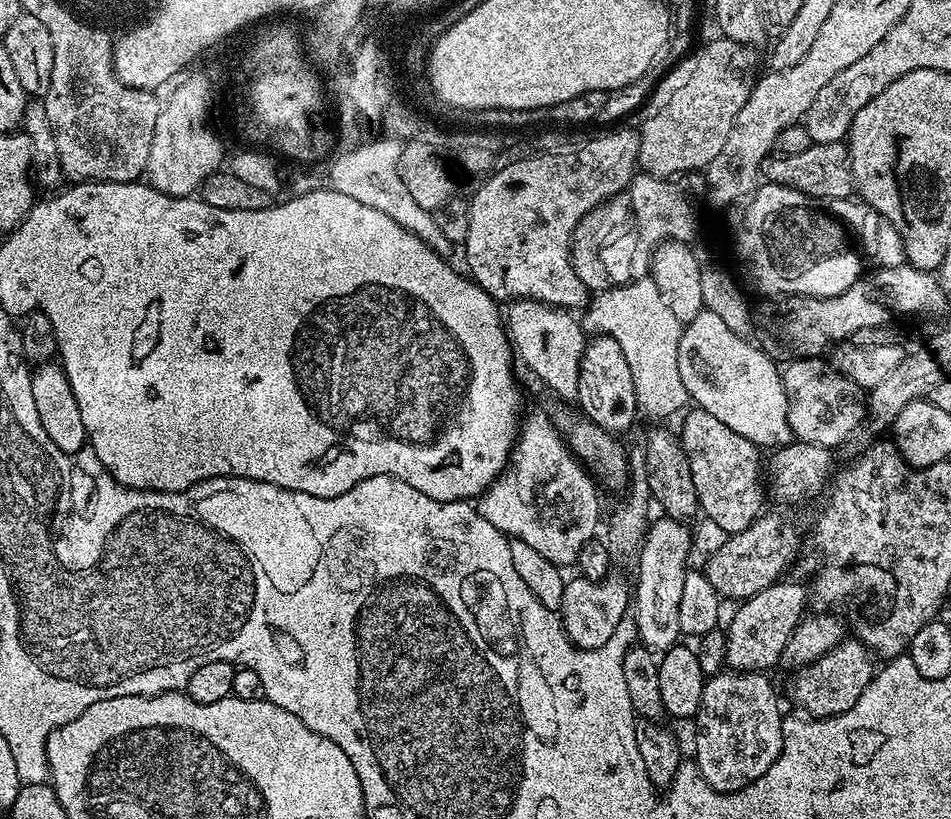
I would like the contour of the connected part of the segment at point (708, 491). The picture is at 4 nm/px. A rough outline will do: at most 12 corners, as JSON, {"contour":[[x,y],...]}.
{"contour":[[689,407],[678,437],[724,534],[764,508],[761,449]]}

